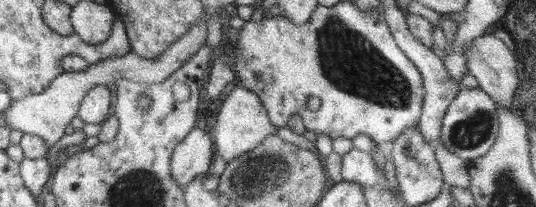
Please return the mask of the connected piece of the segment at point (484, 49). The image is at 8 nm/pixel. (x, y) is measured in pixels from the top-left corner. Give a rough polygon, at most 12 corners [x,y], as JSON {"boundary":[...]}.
{"boundary":[[477,37],[469,74],[497,105],[512,107],[520,79],[512,46]]}

